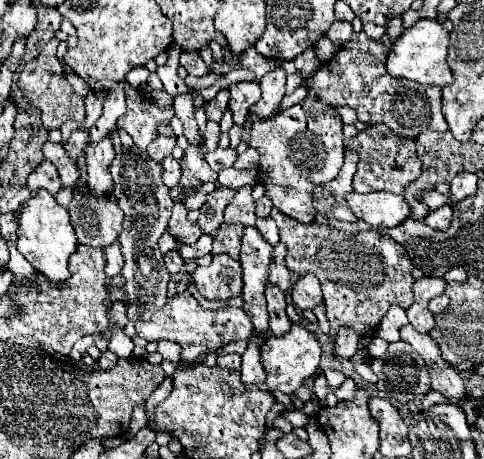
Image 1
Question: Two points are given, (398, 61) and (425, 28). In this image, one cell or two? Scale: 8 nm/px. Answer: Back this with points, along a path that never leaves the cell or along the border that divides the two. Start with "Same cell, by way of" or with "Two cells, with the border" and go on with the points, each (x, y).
Same cell, by way of (409, 43)

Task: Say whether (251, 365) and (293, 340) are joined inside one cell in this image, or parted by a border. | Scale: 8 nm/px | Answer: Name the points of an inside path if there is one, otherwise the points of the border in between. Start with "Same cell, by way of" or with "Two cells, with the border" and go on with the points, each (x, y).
Two cells, with the border (262, 387), (262, 383), (266, 380), (266, 372), (261, 360), (261, 346), (265, 343), (265, 338), (267, 338), (268, 334)

